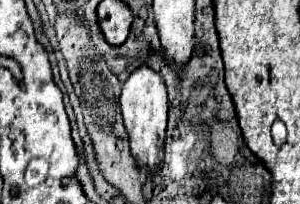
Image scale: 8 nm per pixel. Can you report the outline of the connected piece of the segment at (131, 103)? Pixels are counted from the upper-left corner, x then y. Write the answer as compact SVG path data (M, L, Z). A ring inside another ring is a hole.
M143 64L137 66L127 82L123 84L121 92L121 112L123 112L123 122L129 132L129 142L131 142L131 152L137 156L139 166L147 166L149 170L155 170L161 164L163 158L163 144L165 144L165 128L167 128L167 88L163 82L163 76L153 70L151 66Z

